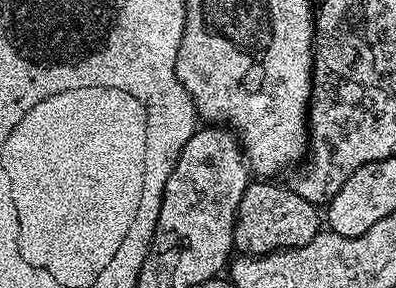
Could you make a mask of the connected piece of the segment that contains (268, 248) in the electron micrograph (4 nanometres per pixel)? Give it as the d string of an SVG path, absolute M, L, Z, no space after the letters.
M251 182L246 185L244 198L239 200L238 220L232 226L232 235L237 251L242 254L267 256L283 248L299 248L312 242L324 224L315 204L305 200L293 187L281 188L278 182Z

